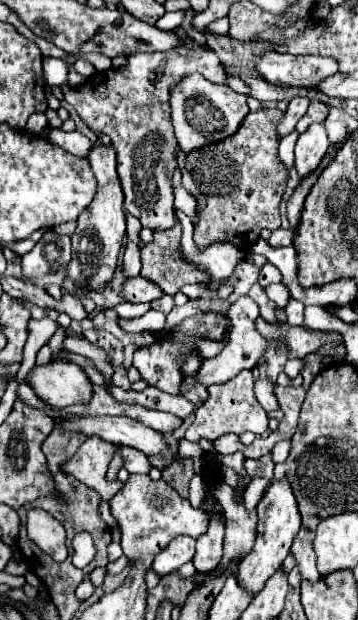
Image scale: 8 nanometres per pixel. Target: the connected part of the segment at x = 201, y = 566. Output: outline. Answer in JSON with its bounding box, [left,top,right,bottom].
[193,522,225,574]

